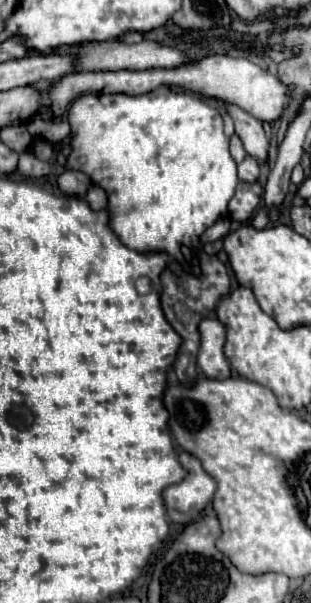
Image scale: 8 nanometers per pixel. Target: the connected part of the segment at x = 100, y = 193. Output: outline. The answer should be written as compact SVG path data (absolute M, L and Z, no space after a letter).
M91 186L89 190L87 190L87 202L91 202L91 208L93 210L101 210L103 206L107 206L107 192L101 188L101 186Z

